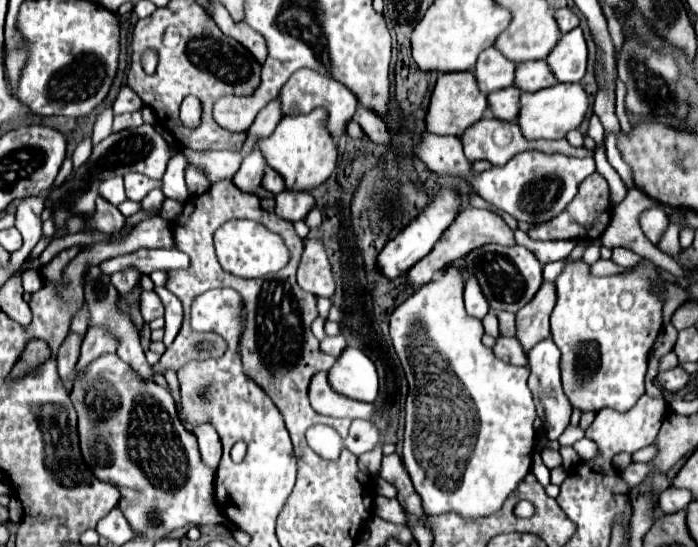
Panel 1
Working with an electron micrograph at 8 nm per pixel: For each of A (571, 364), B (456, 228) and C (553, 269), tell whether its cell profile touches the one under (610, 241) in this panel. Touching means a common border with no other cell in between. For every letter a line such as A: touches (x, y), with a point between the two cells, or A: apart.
A: touches (650, 261)
B: apart
C: apart

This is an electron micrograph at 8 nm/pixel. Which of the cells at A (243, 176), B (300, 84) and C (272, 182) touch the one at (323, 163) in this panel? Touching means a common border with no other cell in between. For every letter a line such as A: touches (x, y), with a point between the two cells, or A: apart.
A: touches (263, 154)
B: touches (326, 118)
C: touches (278, 173)

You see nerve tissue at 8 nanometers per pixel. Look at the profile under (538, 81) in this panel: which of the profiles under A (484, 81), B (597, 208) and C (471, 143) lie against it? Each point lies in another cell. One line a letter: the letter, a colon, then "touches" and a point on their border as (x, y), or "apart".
A: touches (514, 73)
B: apart
C: apart

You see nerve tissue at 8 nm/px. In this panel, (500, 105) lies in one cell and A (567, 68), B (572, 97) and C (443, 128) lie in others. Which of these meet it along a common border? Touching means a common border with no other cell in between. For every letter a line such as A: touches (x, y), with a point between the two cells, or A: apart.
A: apart
B: touches (520, 106)
C: touches (488, 104)

